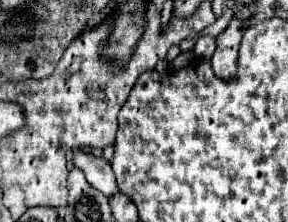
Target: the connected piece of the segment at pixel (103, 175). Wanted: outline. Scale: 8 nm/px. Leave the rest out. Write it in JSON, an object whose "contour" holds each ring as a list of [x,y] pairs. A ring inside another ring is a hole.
{"contour":[[[75,151],[73,153],[73,165],[85,173],[85,179],[91,187],[99,189],[103,195],[111,197],[119,191],[115,183],[115,175],[111,169],[111,163],[105,157],[95,157],[89,153]]]}

